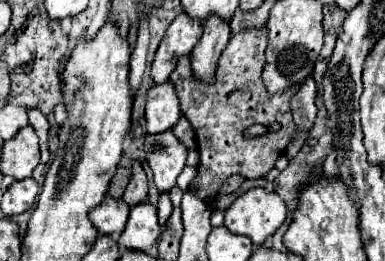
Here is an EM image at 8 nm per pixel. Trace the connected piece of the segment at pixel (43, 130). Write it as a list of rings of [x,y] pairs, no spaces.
[[[28,109],[28,119],[30,119],[30,125],[36,129],[36,135],[40,137],[40,153],[42,153],[42,163],[48,161],[50,153],[48,153],[48,119],[44,117],[42,111],[38,109]]]

